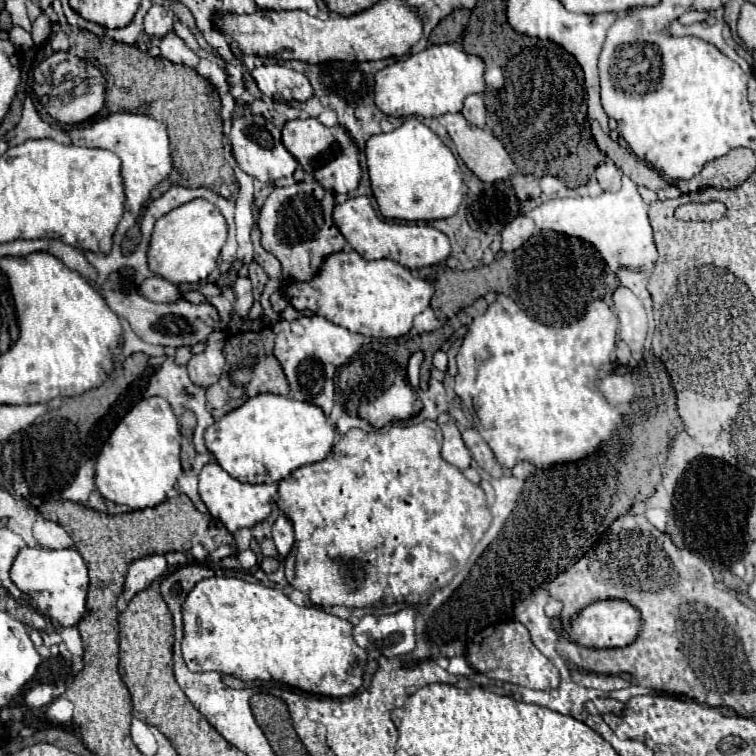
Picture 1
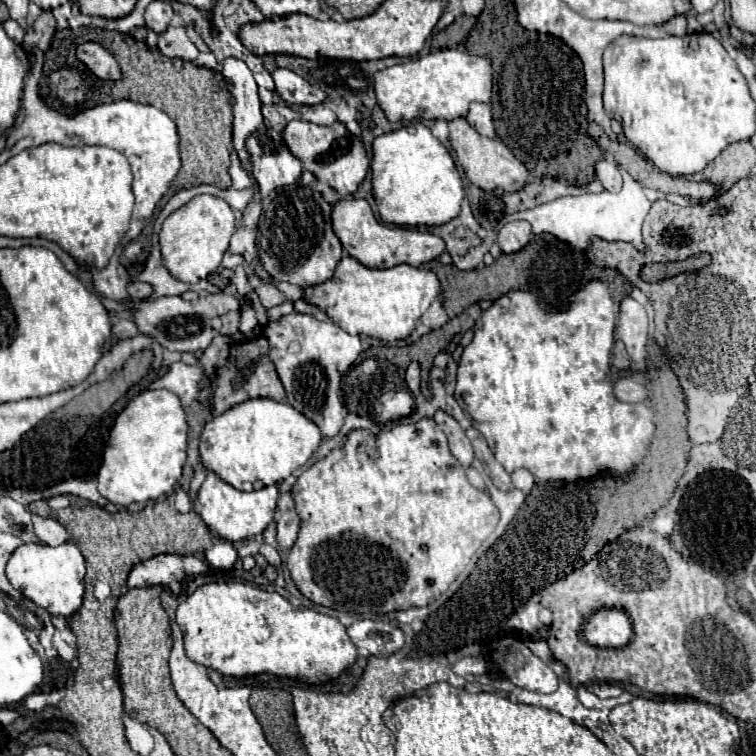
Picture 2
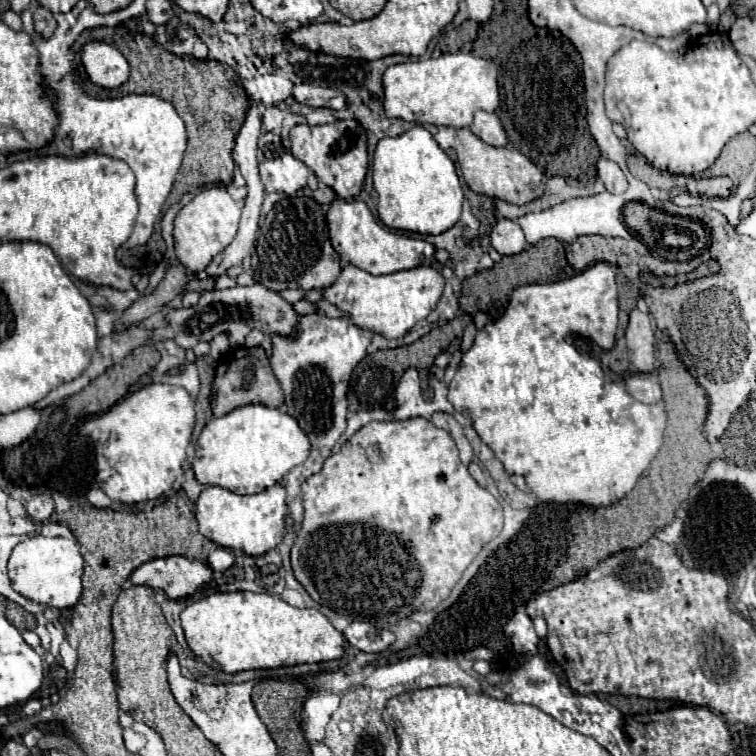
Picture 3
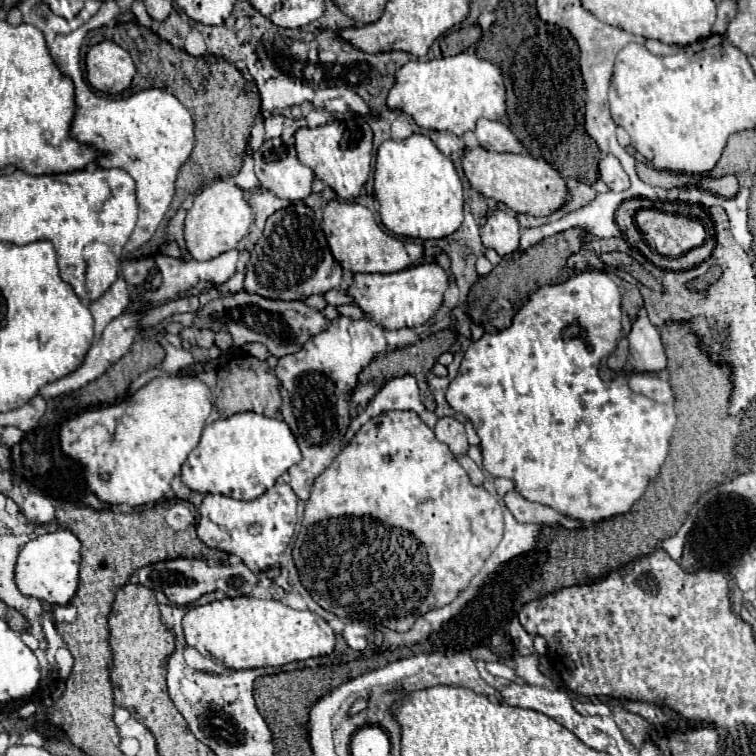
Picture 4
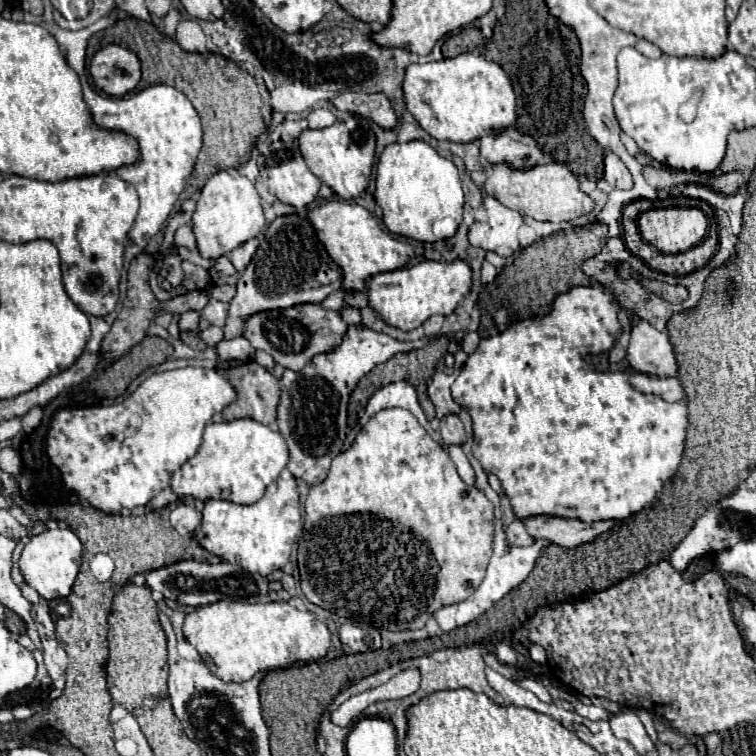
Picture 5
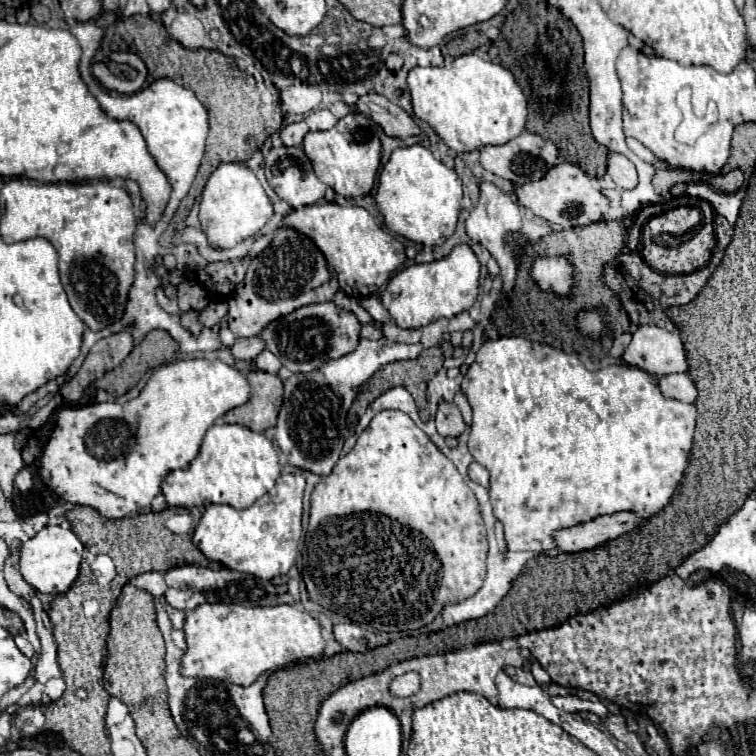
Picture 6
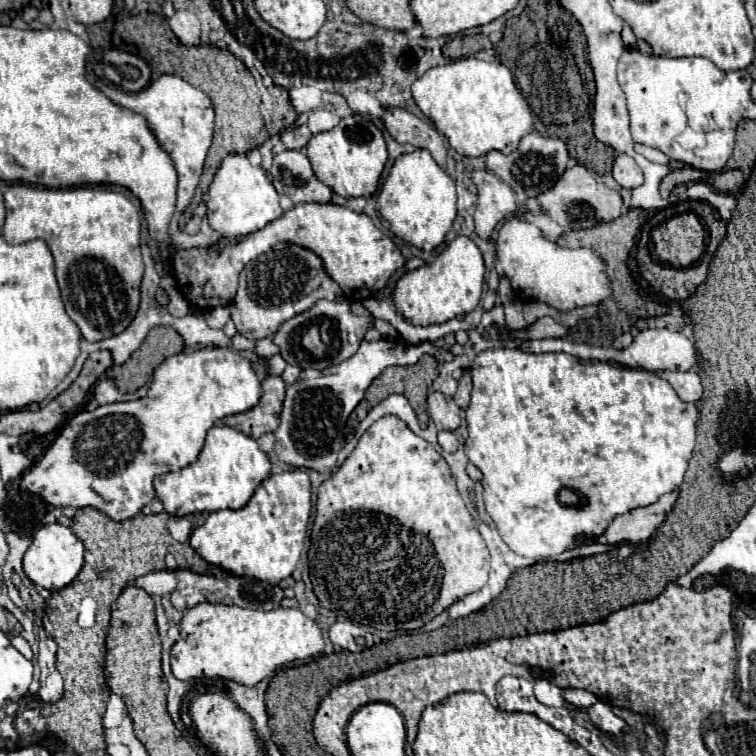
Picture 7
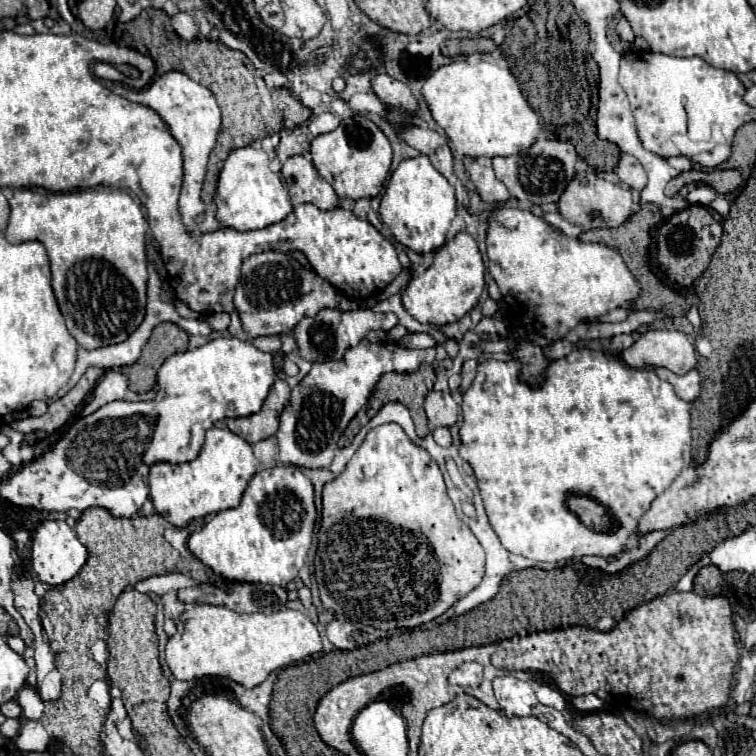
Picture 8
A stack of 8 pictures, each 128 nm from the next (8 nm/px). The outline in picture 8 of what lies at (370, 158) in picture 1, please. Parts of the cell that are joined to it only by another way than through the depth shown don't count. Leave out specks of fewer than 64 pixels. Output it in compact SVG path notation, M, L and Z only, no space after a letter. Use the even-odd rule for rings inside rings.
M420 154L416 158L402 160L392 172L386 192L380 200L380 216L394 234L394 238L414 252L426 254L438 250L456 216L456 196L450 182L432 166L432 162Z

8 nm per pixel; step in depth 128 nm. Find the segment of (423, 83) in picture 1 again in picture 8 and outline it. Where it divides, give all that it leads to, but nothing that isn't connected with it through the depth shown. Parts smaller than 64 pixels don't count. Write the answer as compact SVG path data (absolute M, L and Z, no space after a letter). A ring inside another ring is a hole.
M500 48L487 54L455 57L450 64L434 70L420 90L432 118L462 156L512 156L530 148L542 132L538 114L522 96L508 64L502 61L506 59Z

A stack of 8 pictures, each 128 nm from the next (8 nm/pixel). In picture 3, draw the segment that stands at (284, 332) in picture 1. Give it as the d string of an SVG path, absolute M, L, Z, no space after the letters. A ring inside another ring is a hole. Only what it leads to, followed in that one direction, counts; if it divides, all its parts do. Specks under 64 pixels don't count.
M304 314L298 320L298 334L294 338L282 338L282 334L272 334L272 356L270 364L280 380L280 386L286 396L286 412L294 416L300 428L308 434L312 442L310 456L304 464L298 464L290 470L284 480L286 488L286 508L288 516L294 520L294 532L302 524L302 482L320 472L324 460L330 456L336 440L346 430L346 392L354 366L366 356L370 338L364 336L364 330L348 324L346 318L328 318L320 314Z

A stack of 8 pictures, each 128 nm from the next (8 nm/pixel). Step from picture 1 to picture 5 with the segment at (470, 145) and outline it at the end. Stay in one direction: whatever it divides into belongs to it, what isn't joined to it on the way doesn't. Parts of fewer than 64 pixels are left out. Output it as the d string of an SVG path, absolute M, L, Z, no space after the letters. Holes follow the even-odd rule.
M506 162L488 164L482 168L486 174L484 192L494 196L504 206L518 210L524 216L530 216L534 220L548 220L548 222L570 222L578 216L586 216L592 212L594 202L588 194L584 194L578 188L576 176L560 162L550 164L538 164L530 170L514 170L514 166Z

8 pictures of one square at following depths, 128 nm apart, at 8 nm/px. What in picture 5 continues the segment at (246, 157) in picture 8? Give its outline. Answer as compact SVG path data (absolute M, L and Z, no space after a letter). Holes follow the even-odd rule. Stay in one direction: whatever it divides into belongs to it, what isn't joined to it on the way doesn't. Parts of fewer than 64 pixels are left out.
M228 170L216 172L214 176L208 178L204 188L200 190L200 198L192 214L192 232L198 242L198 252L202 258L210 258L210 260L230 254L246 240L256 238L264 228L264 224L266 220L254 184L248 178Z

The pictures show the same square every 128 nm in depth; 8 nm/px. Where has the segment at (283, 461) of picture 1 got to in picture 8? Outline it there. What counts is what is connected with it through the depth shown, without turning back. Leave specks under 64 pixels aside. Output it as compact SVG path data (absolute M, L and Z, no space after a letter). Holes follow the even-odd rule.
M210 428L196 460L176 466L160 462L150 468L150 498L160 516L182 528L194 518L236 508L256 472L258 460L252 452L252 446L244 438L228 428Z

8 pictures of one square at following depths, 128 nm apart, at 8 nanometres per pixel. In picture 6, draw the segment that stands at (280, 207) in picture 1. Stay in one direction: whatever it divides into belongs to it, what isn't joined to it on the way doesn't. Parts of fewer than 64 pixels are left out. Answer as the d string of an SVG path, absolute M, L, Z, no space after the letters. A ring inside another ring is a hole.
M280 226L274 240L252 258L246 278L234 288L228 304L228 328L238 336L258 336L272 320L294 312L300 306L328 302L338 290L334 270L328 266L320 248L302 232Z

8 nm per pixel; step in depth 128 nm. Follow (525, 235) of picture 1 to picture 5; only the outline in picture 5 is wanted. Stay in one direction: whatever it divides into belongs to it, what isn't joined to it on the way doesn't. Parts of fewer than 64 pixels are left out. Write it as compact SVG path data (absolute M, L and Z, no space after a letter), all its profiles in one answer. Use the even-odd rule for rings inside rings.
M494 196L484 198L484 208L488 212L488 222L474 222L468 234L470 244L496 252L504 258L512 256L520 248L518 230L524 224L522 216L516 210L510 210L500 204Z

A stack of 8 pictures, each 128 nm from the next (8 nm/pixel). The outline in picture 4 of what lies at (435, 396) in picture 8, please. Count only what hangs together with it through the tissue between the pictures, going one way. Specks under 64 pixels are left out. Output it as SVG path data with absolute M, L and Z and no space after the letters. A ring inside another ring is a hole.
M440 418L434 426L436 438L444 444L450 446L450 450L456 456L462 456L468 452L468 440L466 440L466 432L464 432L464 424L454 420L454 418Z

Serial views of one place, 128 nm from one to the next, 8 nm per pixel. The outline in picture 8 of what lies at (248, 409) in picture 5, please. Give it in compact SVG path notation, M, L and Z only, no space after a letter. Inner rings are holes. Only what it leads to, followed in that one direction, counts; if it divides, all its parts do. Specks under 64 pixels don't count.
M276 380L270 388L268 398L262 404L262 410L244 418L228 418L224 424L238 436L242 436L246 442L256 444L268 436L274 436L278 430L280 412L284 410L288 402L288 384L284 380Z

